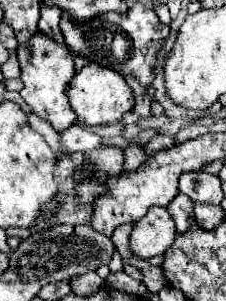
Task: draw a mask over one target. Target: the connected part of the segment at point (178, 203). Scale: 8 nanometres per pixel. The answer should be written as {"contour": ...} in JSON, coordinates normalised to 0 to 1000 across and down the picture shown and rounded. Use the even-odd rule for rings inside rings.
{"contour":[[[783,645],[739,698],[774,738],[783,777],[819,777],[819,764],[836,764],[836,751],[854,744],[854,671],[827,651]]]}

